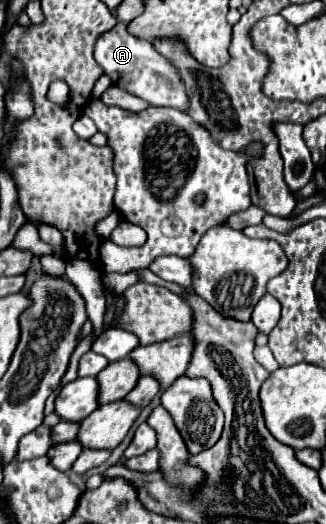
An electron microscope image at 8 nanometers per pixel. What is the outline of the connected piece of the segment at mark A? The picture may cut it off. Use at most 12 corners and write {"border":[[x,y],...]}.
{"border":[[119,21],[95,41],[113,85],[187,111],[175,67]]}

